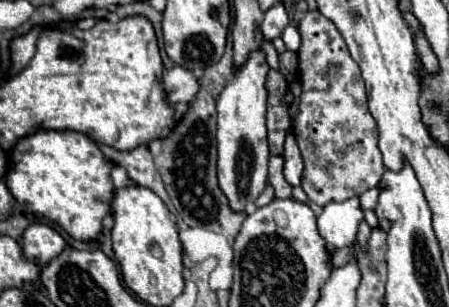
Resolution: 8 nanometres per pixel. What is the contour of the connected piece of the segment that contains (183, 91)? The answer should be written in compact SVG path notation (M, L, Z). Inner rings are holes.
M174 66L172 70L164 72L164 90L168 94L168 100L172 104L180 104L180 102L190 102L198 90L200 90L200 82L198 78L186 70L184 66Z

